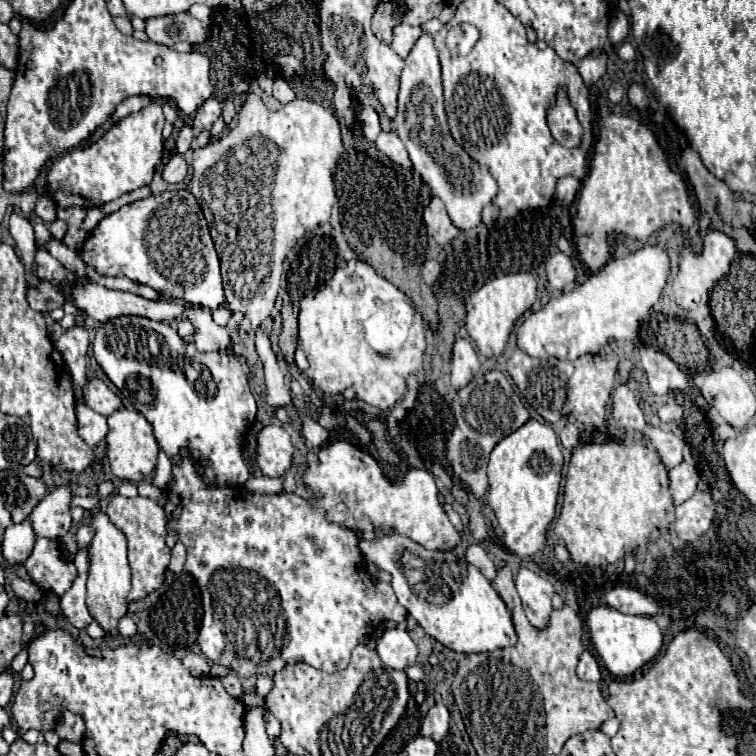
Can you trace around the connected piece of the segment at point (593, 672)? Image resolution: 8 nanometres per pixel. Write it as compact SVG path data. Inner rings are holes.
M584 650L584 654L580 656L580 664L578 664L576 672L582 680L600 680L600 666L598 666L598 660L594 658L592 652Z

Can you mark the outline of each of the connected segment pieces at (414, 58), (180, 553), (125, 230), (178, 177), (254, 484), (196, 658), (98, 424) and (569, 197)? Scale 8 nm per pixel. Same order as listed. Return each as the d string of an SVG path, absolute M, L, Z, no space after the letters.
M426 32L418 38L406 58L406 66L400 78L398 114L394 118L394 124L400 140L410 152L414 170L420 172L422 180L432 188L432 194L446 204L448 212L452 212L452 224L460 230L476 228L482 222L484 206L490 204L496 196L498 184L488 168L472 160L450 134L444 110L438 52L434 48L432 36Z
M176 544L172 548L172 558L170 558L168 570L172 570L174 574L180 574L184 568L184 560L186 560L186 548L182 544Z
M166 190L150 198L122 206L118 212L104 216L100 224L94 228L94 232L90 232L88 240L80 250L80 256L84 258L84 262L96 266L100 274L126 276L138 284L154 288L158 294L164 294L166 298L180 298L192 304L200 304L206 310L216 310L226 302L220 278L220 262L208 232L208 224L196 198L188 190Z
M174 154L172 158L170 158L170 162L164 166L164 180L168 182L168 184L178 184L178 182L182 182L184 178L186 178L186 162L184 162L184 158L182 156L178 156L178 154Z
M262 476L262 478L250 478L244 486L254 494L280 494L282 482L284 482L284 476L278 476L278 478Z
M186 652L182 656L182 664L184 668L190 670L192 676L206 676L210 672L210 664L202 654L194 654L194 652Z
M84 402L76 406L76 418L78 418L78 432L84 438L84 442L92 448L98 446L108 432L106 418L94 412L92 408L88 408Z
M574 176L560 178L558 184L556 184L556 200L564 202L564 204L570 204L574 200L578 188L580 188L580 180L578 178L574 178Z

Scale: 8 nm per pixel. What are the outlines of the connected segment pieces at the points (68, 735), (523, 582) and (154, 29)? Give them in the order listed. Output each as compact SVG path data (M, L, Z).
M66 710L62 713L61 739L81 743L84 734L84 720L80 714Z
M520 568L516 576L516 588L522 598L522 606L526 610L528 620L536 628L544 628L552 612L552 596L554 596L552 584L538 572Z
M188 12L174 14L174 16L158 16L146 20L146 34L152 42L160 44L176 44L176 42L190 42L202 44L208 36L208 26Z

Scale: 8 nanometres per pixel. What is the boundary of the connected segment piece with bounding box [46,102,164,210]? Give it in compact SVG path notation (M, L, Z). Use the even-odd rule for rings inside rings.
M150 102L140 112L134 112L114 124L102 138L98 138L88 148L74 148L64 152L56 160L52 160L46 184L48 194L60 208L94 208L90 200L116 200L122 194L128 194L136 188L148 186L152 182L156 164L162 158L164 142L162 142L162 128L164 128L164 114L162 106Z

